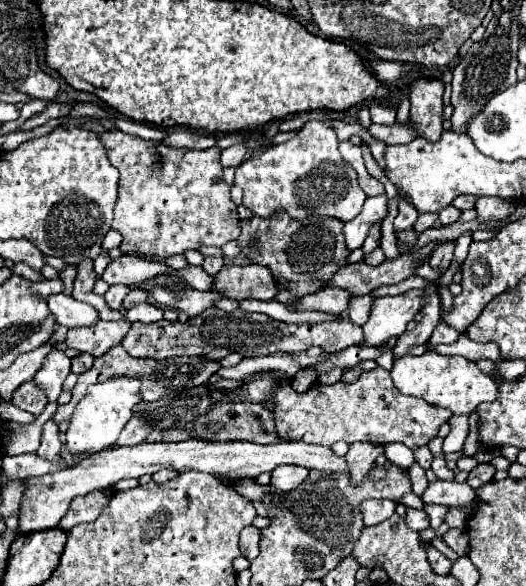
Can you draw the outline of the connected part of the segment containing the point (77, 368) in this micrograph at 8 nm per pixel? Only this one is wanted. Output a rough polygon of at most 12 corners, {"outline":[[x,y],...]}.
{"outline":[[80,353],[72,359],[72,373],[84,373],[92,367],[94,357]]}

